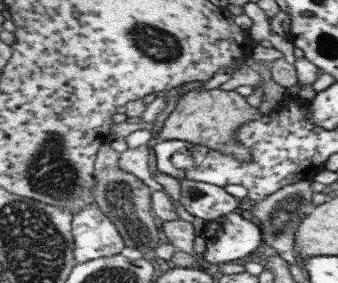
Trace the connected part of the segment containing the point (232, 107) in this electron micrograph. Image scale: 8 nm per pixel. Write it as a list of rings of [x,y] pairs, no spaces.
[[[219,88],[189,90],[179,98],[174,107],[175,109],[169,113],[158,133],[157,142],[173,139],[213,149],[241,163],[247,163],[250,160],[249,150],[236,141],[235,135],[241,125],[245,125],[247,121],[257,121],[261,113],[251,108],[245,102],[245,98],[235,90],[224,91]]]

